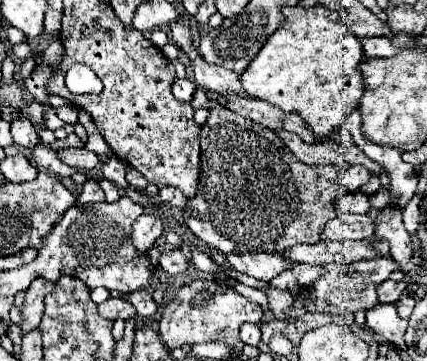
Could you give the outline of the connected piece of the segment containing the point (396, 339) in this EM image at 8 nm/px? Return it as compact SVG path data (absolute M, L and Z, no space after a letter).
M377 303L367 311L367 327L387 339L393 345L399 345L403 341L407 321L399 317L395 305L381 305Z

